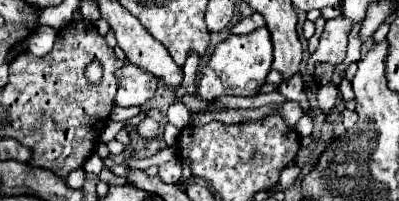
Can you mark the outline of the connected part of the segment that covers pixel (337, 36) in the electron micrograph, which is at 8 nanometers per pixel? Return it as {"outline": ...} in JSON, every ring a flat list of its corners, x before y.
{"outline":[[344,16,334,18,334,20,326,20,324,32,320,36,320,46,308,60,306,82,312,82,312,72,314,72,316,62,330,62,330,64,344,62,350,30,352,30,352,22]]}

